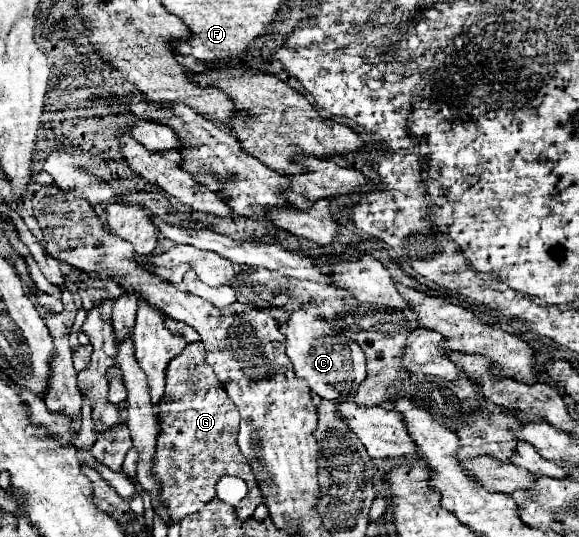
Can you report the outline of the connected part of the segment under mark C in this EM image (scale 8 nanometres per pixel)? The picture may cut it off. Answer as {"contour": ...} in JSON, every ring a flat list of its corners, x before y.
{"contour":[[306,303,290,315,290,321,284,325,286,331,286,355,290,357,296,377,304,379,310,391,322,399,350,401,354,391,366,379,366,359,358,343,350,341,342,333,334,331,328,321,316,315,318,305]]}

